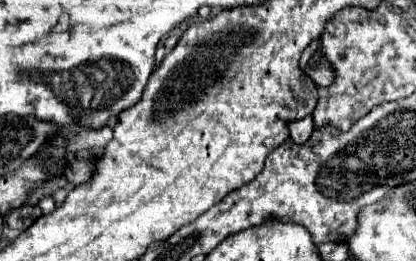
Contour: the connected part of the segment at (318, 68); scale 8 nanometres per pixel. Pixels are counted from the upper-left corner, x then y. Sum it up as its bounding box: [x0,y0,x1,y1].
[302,58,334,86]

